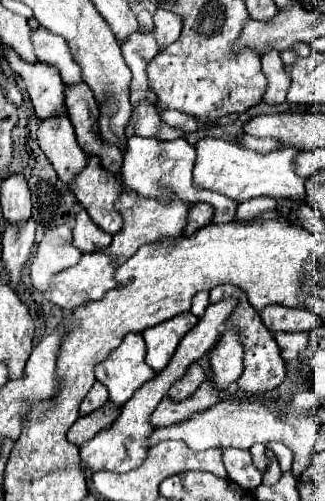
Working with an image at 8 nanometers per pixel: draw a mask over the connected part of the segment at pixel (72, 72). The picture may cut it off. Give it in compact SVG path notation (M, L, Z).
M46 28L32 30L32 46L36 52L36 58L44 64L52 64L58 68L64 84L78 84L82 82L82 74L78 64L72 60L72 54L68 50L68 44L62 36L56 36L48 32Z

